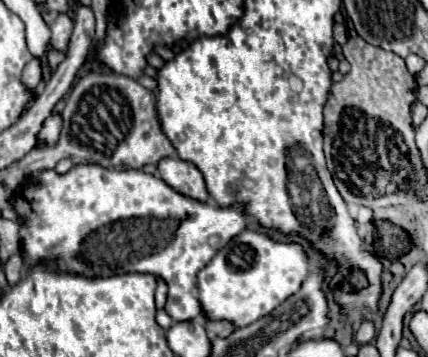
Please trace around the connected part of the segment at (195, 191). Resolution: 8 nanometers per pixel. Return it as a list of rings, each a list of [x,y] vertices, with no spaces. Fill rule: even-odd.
[[[166,157],[158,163],[158,171],[160,177],[178,193],[196,201],[208,201],[204,177],[198,171],[198,167],[194,167],[192,163],[176,157]]]

